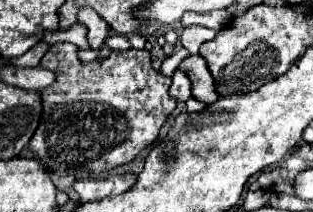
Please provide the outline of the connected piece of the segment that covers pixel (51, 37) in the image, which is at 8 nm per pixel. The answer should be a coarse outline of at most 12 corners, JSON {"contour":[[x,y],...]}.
{"contour":[[75,22],[69,30],[43,34],[41,42],[71,42],[89,50],[87,26]]}

